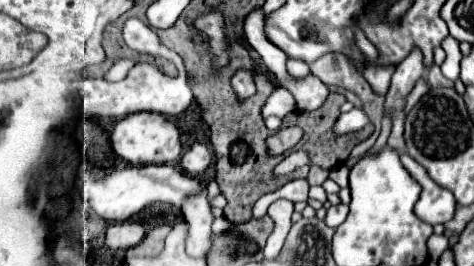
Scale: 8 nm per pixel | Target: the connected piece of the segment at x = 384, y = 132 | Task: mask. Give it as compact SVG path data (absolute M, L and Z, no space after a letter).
M388 114L383 116L382 119L382 128L380 135L376 141L376 145L370 149L370 151L380 151L382 147L384 147L387 144L387 139L390 135L392 128L392 120Z

